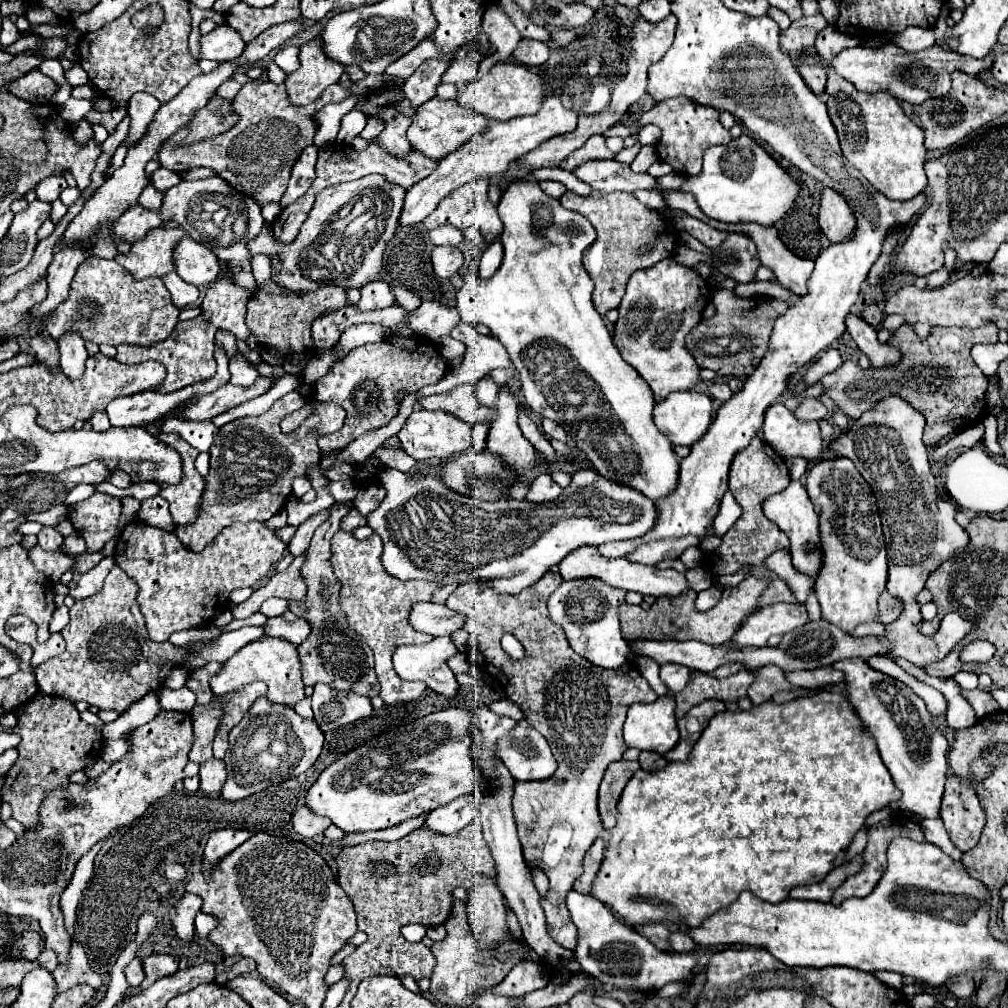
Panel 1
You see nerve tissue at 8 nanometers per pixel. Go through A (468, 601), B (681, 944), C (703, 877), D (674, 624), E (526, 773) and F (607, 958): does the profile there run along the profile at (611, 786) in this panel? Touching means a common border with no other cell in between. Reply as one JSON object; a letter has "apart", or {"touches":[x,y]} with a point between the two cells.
{"A":{"touches":[597,793]},"B":"apart","C":{"touches":[619,798]},"D":"apart","E":"apart","F":"apart"}

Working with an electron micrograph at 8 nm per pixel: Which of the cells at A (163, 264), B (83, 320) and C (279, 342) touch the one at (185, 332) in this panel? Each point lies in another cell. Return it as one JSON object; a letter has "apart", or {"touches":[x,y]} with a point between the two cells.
{"A":"apart","B":{"touches":[151,344]},"C":"apart"}

